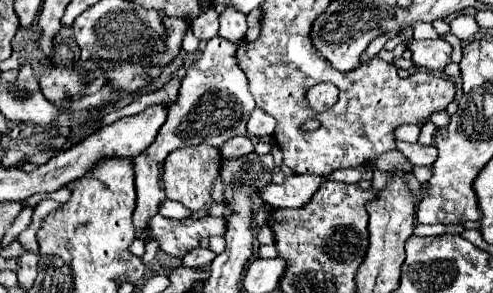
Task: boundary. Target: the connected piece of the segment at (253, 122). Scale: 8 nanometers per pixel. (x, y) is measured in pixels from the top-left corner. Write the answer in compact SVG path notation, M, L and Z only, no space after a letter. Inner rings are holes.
M255 108L248 118L246 128L252 136L271 137L274 134L275 124L277 124L277 122L275 122L273 116L269 116L269 114L267 114L265 110L261 110L261 108ZM271 120L273 120L273 124L271 124Z

